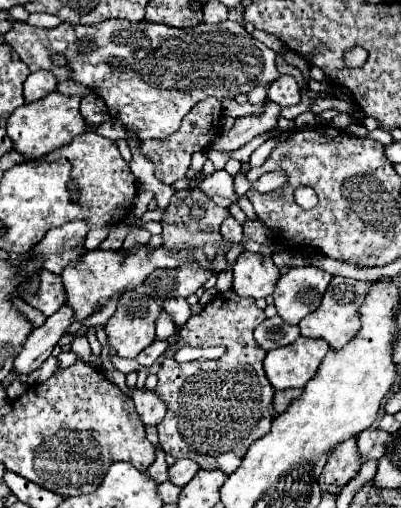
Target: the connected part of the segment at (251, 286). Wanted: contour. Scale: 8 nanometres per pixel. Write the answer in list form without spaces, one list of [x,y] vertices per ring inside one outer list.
[[[243,251],[233,265],[233,291],[241,297],[269,297],[279,281],[279,267],[271,255]]]

